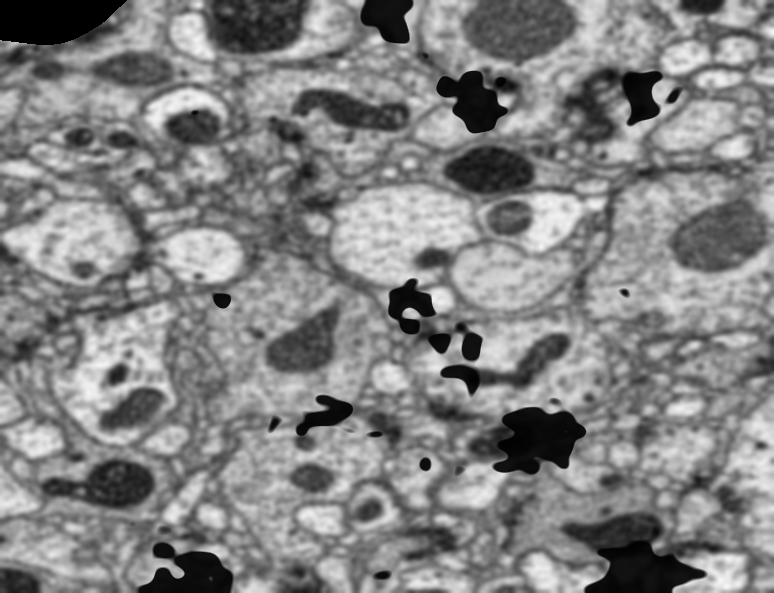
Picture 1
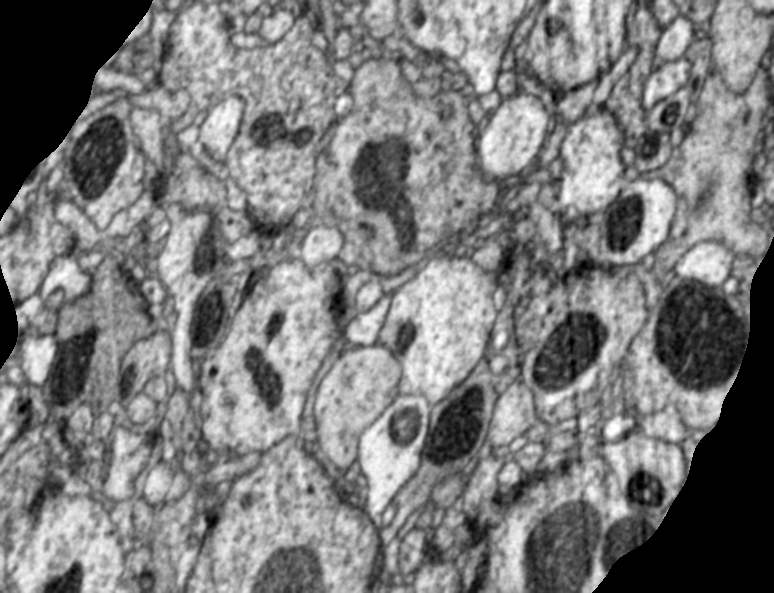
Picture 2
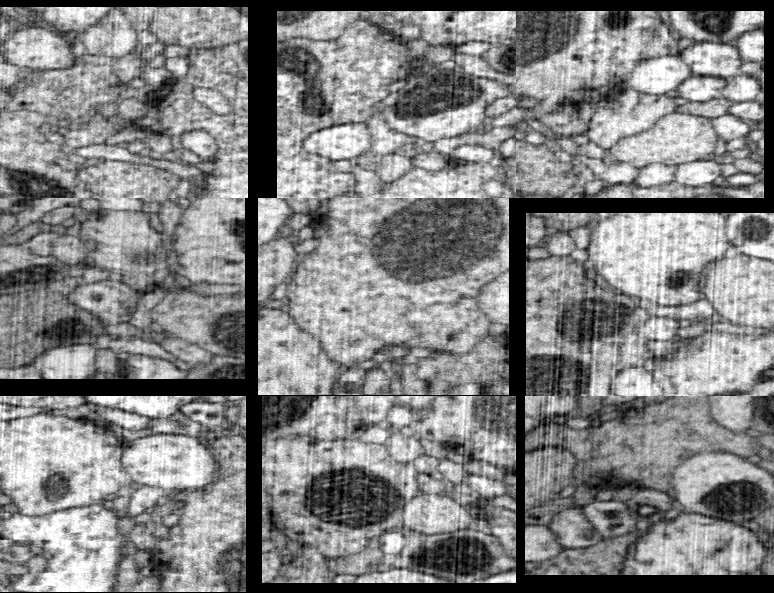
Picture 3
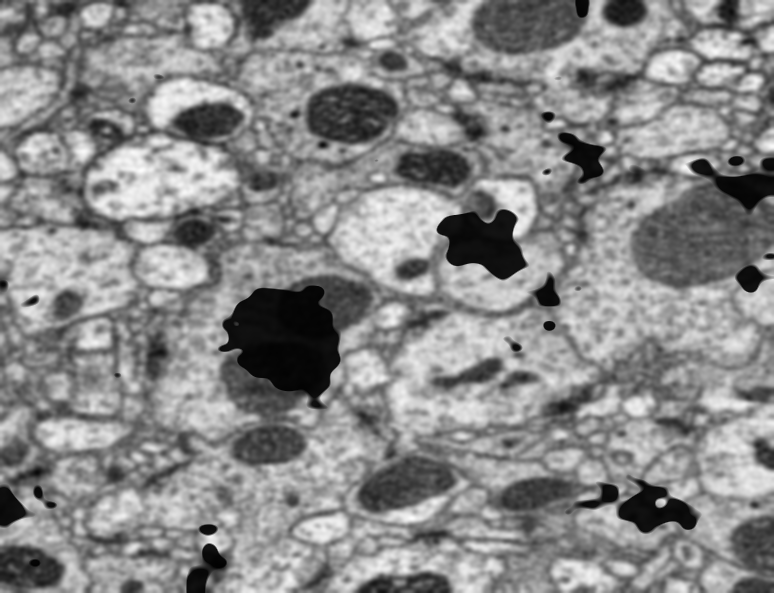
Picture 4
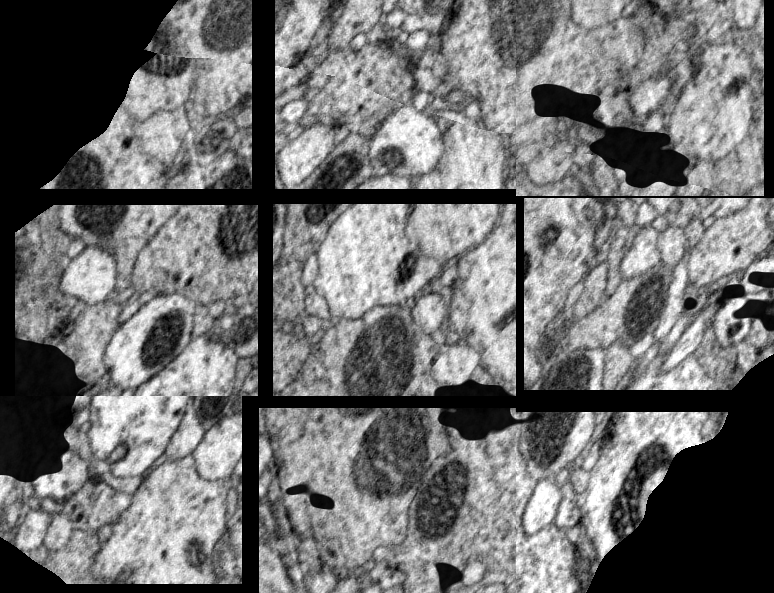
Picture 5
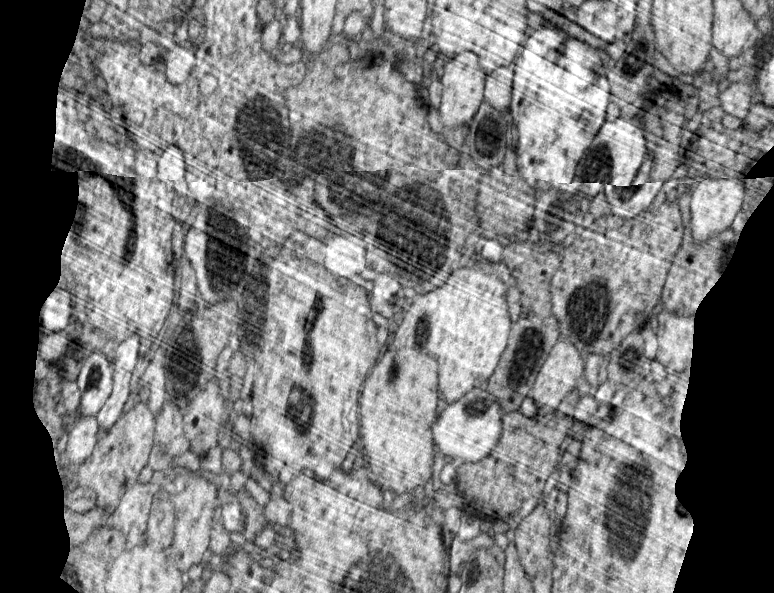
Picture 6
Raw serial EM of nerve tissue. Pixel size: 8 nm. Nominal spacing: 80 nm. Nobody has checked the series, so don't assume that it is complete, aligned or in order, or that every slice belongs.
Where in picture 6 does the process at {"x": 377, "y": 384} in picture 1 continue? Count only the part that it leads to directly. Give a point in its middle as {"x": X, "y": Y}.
{"x": 345, "y": 254}

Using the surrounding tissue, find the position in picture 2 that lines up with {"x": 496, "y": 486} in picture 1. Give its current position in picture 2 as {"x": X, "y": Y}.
{"x": 173, "y": 286}

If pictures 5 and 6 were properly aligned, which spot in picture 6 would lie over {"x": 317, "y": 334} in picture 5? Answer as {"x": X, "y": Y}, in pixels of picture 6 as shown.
{"x": 486, "y": 239}

